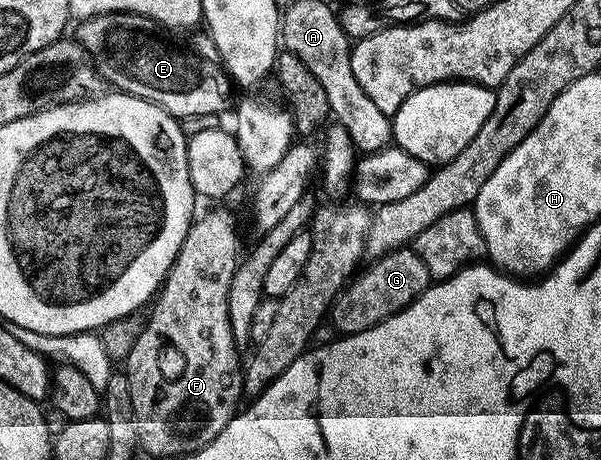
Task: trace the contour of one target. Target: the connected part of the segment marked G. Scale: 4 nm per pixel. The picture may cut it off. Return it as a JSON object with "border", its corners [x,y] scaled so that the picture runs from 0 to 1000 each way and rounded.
{"border":[[[682,537],[657,541],[654,550],[637,550],[616,574],[622,576],[612,578],[609,587],[604,583],[571,626],[546,683],[547,696],[556,696],[557,711],[564,715],[564,726],[597,724],[644,698],[656,680],[686,661],[719,611],[712,580],[705,580],[702,565]]]}

